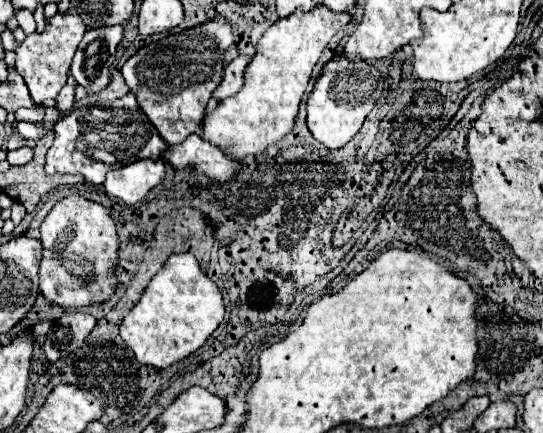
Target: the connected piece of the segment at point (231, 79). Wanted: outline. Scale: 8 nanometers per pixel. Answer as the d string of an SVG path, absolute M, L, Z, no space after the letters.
M240 54L236 60L232 60L228 64L228 68L224 70L224 78L222 78L220 86L214 90L216 100L224 100L242 88L242 74L244 74L248 62L250 62L250 58L246 54Z

